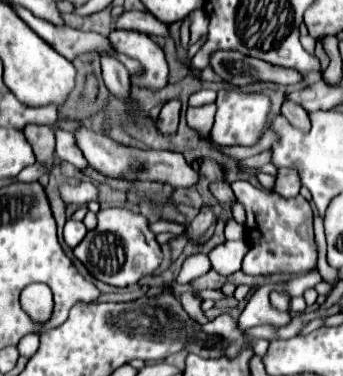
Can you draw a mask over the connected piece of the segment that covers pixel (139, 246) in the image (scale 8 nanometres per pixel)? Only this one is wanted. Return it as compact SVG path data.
M102 209L98 213L98 227L88 231L74 247L74 255L84 263L92 277L114 287L130 287L138 283L144 275L158 269L162 261L160 245L148 229L148 221L140 213L132 213L128 209Z

